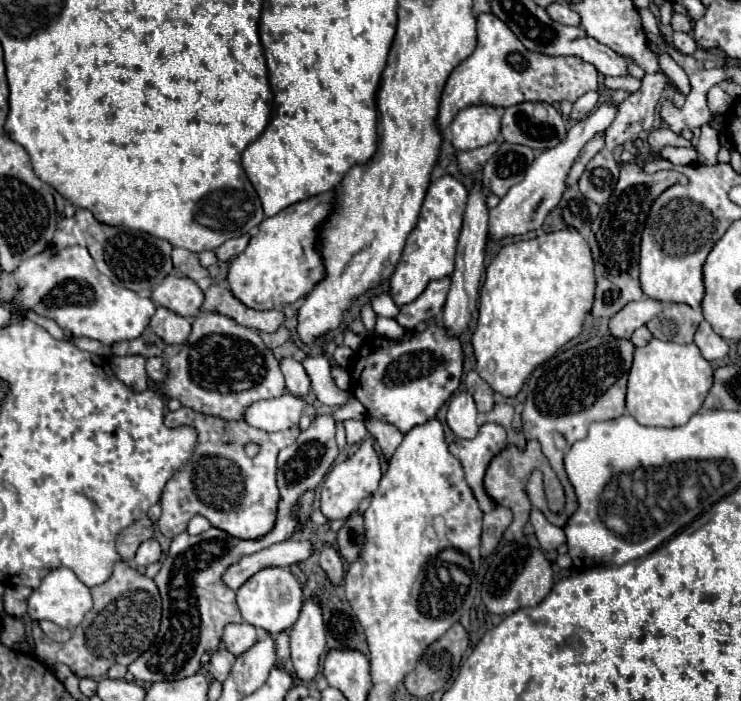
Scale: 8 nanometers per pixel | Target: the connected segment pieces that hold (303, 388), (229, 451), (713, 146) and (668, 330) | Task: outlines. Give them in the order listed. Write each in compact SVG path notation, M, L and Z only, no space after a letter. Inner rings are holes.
M282 358L280 368L282 368L282 374L286 378L286 388L300 398L306 396L310 390L310 378L308 378L302 362L298 362L294 358Z
M184 406L176 412L168 412L164 422L170 428L196 428L198 446L188 466L180 470L164 488L160 500L162 516L158 520L160 532L166 538L174 538L186 530L192 516L200 514L208 518L214 528L224 530L232 538L258 540L266 536L274 528L280 500L280 492L276 486L276 456L282 448L290 446L298 438L300 428L272 434L252 428L246 422L224 422L220 418L200 414ZM250 442L260 446L254 458L246 456L244 452L244 446Z
M704 126L702 128L702 134L698 138L698 144L696 144L696 152L698 152L698 164L706 164L706 166L714 166L718 164L716 160L716 154L718 154L718 130L712 128L712 126Z
M666 304L664 310L646 326L658 340L686 344L692 342L694 332L702 320L702 314L694 312L688 304Z

